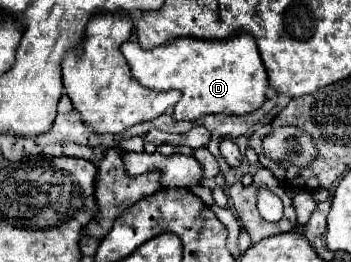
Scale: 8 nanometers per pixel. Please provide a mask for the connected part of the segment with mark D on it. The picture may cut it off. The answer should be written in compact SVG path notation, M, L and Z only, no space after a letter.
M242 32L230 40L196 40L196 38L178 38L168 42L166 46L158 46L152 50L142 50L138 42L124 42L122 54L132 70L132 76L146 88L154 90L170 90L176 88L182 92L180 102L176 104L176 120L198 120L206 114L248 114L258 110L266 100L268 78L266 70L256 46L256 40Z

